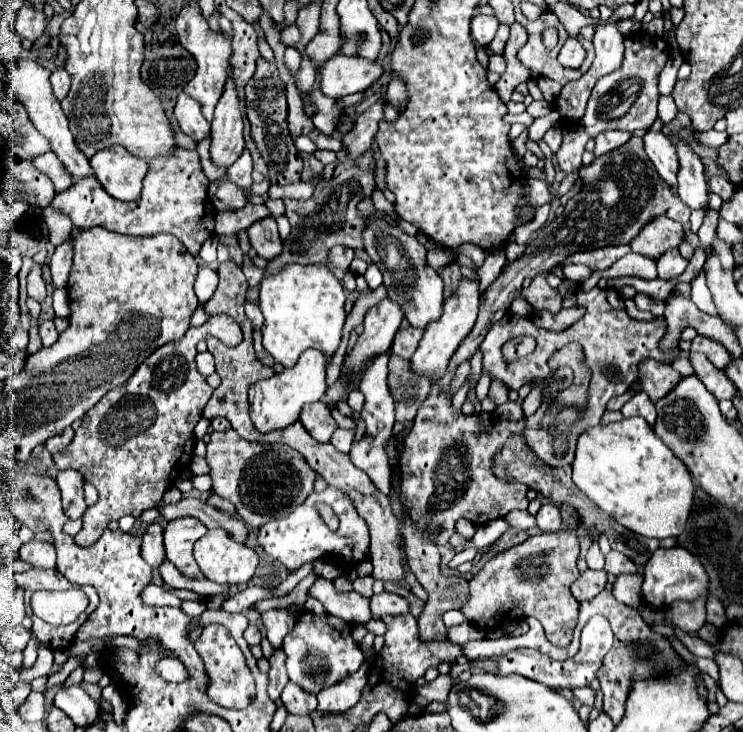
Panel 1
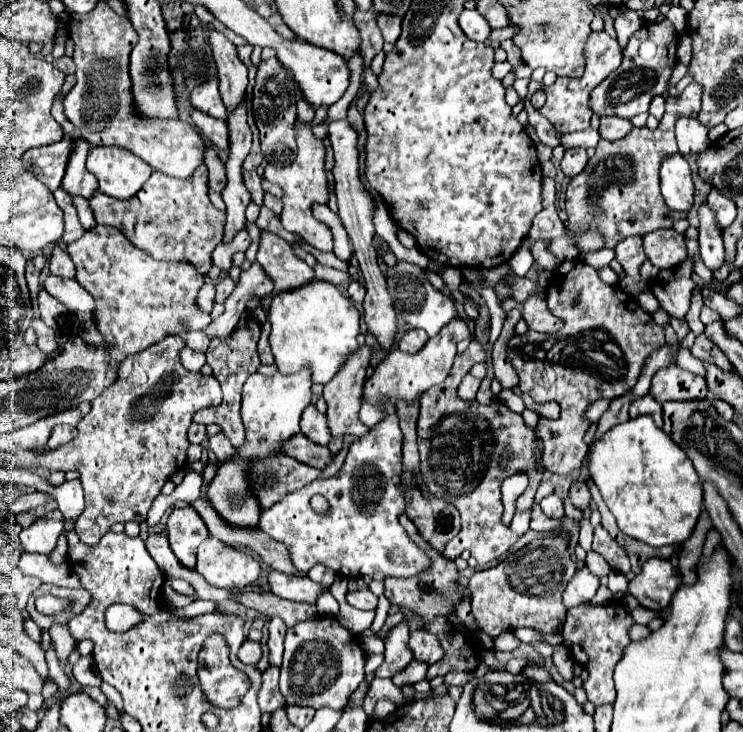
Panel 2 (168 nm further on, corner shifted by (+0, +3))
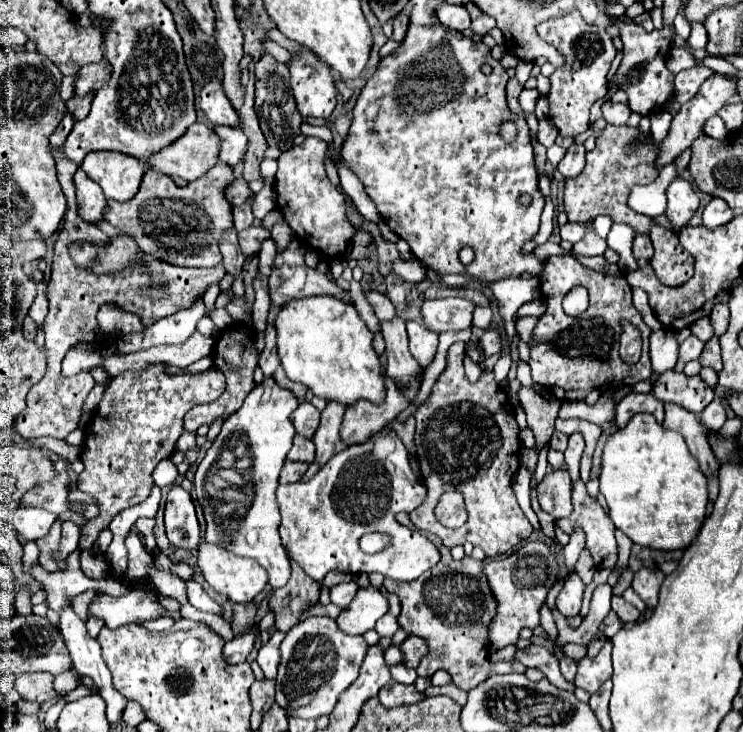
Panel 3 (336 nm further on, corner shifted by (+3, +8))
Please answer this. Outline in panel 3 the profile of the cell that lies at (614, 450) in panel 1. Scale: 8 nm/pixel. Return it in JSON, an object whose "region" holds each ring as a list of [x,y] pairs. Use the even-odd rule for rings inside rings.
{"region":[[[636,414],[624,428],[610,434],[602,452],[600,492],[608,502],[614,526],[622,530],[632,542],[658,550],[686,548],[696,538],[704,522],[708,502],[706,476],[700,472],[696,460],[692,460],[684,438],[678,432],[660,426],[652,414]]]}

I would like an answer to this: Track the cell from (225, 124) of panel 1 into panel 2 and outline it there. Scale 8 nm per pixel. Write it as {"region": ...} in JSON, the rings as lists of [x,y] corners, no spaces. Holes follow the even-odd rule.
{"region":[[[209,31],[207,37],[213,57],[217,63],[217,79],[219,79],[219,89],[223,103],[227,109],[233,109],[241,103],[245,89],[247,89],[247,67],[241,63],[237,57],[237,47],[219,31]]]}

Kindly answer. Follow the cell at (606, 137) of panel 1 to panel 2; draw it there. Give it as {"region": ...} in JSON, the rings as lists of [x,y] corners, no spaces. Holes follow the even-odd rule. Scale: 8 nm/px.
{"region":[[[601,117],[601,127],[599,127],[599,133],[603,139],[621,139],[625,137],[629,131],[633,129],[631,121],[627,119],[621,119],[621,117]]]}

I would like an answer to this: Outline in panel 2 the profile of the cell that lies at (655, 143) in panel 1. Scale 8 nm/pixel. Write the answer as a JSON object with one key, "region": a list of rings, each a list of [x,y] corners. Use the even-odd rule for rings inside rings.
{"region":[[[677,153],[661,165],[661,191],[667,207],[675,211],[689,211],[695,203],[695,189],[687,161]]]}

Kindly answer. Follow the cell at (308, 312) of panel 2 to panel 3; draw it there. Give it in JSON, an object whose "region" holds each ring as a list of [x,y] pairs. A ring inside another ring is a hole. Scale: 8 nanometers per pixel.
{"region":[[[310,296],[290,300],[278,310],[274,326],[278,358],[290,380],[302,382],[324,400],[338,400],[342,404],[354,404],[358,398],[368,398],[372,402],[380,402],[384,398],[384,372],[372,348],[372,332],[360,320],[352,304],[346,304],[334,296]]]}

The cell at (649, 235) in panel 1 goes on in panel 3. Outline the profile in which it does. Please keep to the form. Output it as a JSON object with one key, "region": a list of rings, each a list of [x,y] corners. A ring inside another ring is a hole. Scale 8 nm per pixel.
{"region":[[[652,226],[648,234],[654,246],[650,264],[656,276],[668,286],[684,284],[694,272],[694,260],[684,248],[680,248],[678,236],[662,226]]]}

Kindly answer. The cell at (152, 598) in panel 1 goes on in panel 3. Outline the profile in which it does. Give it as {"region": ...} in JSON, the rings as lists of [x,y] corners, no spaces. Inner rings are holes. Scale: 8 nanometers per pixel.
{"region":[[[188,580],[186,582],[186,594],[188,594],[188,600],[194,608],[202,610],[202,612],[212,612],[212,614],[222,614],[222,608],[204,592],[204,588],[194,582],[194,580]]]}

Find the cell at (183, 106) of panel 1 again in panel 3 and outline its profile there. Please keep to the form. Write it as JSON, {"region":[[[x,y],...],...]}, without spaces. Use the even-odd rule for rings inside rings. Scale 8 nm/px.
{"region":[[[214,126],[218,138],[220,138],[220,162],[228,166],[236,166],[242,156],[246,154],[246,136],[238,128],[230,126]]]}

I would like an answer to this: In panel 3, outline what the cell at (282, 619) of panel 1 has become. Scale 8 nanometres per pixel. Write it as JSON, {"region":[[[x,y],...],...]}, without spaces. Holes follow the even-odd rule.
{"region":[[[276,630],[272,634],[272,638],[258,650],[258,658],[256,662],[260,664],[260,668],[264,670],[264,676],[266,678],[276,678],[276,668],[278,668],[278,662],[280,662],[280,652],[278,652],[278,646],[284,638],[284,632]]]}

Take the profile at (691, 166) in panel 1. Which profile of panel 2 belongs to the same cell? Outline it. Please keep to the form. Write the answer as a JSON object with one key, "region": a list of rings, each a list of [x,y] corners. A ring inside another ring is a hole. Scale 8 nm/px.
{"region":[[[707,203],[699,207],[699,247],[701,247],[701,259],[703,263],[715,271],[725,261],[725,245],[719,225],[715,223],[715,213],[709,209]]]}

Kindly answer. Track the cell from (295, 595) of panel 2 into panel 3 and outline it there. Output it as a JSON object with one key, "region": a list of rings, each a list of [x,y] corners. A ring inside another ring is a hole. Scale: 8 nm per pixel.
{"region":[[[274,376],[264,378],[260,384],[254,384],[250,394],[246,396],[242,408],[230,416],[210,450],[206,452],[204,460],[198,464],[196,470],[196,480],[194,480],[194,490],[198,504],[204,510],[206,518],[206,542],[212,542],[220,548],[226,548],[234,552],[236,556],[248,556],[256,560],[260,566],[266,568],[268,572],[268,584],[272,588],[282,588],[288,578],[290,578],[290,564],[286,554],[274,554],[274,546],[282,546],[280,534],[278,534],[278,524],[280,524],[280,514],[276,508],[276,486],[278,486],[278,474],[282,470],[282,464],[286,460],[288,450],[292,448],[292,438],[294,438],[294,424],[290,420],[292,412],[298,408],[298,398],[294,396],[292,390],[282,388]]]}

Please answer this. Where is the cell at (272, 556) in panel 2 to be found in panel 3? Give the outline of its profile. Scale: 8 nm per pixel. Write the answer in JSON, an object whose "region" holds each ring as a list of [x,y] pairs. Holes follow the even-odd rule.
{"region":[[[288,556],[290,566],[292,566],[292,578],[294,578],[294,588],[278,588],[270,596],[270,612],[274,614],[276,620],[276,630],[288,632],[298,622],[300,612],[312,604],[318,602],[320,586],[316,580],[308,580],[306,572]]]}

